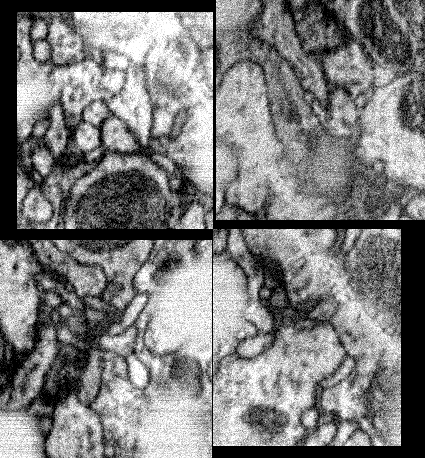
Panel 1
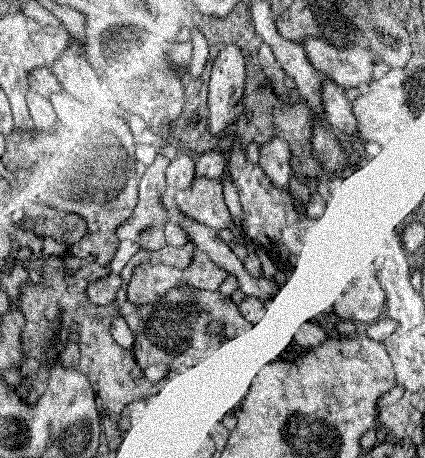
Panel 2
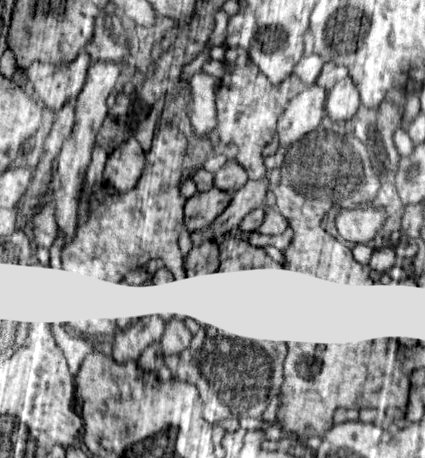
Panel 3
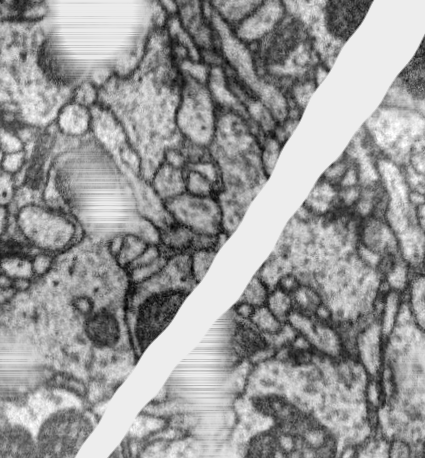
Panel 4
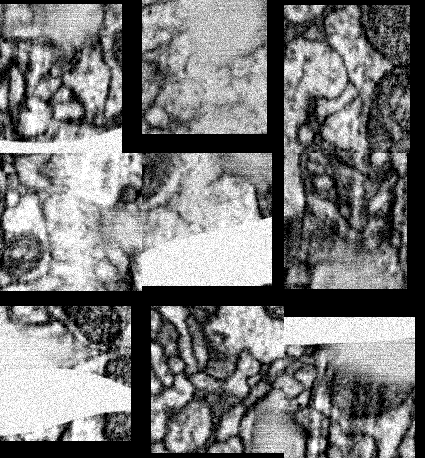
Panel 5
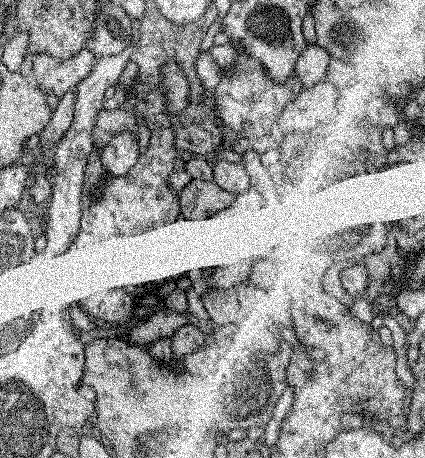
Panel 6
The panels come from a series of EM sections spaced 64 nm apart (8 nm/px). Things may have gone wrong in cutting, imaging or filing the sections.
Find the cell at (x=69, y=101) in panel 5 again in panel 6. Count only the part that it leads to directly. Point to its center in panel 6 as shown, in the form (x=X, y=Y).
(x=314, y=105)

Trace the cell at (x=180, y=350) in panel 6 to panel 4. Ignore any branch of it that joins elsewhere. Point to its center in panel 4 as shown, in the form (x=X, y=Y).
(x=266, y=321)

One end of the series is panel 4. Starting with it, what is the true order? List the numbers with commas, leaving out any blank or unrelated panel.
4, 3, 6, 2, 1, 5

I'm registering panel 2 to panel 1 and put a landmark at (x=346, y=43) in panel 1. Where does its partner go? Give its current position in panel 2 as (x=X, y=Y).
(x=333, y=29)

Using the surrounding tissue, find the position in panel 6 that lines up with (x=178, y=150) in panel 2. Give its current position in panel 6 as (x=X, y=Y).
(x=231, y=155)

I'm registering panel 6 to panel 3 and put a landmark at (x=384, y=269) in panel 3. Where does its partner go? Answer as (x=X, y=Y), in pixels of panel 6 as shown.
(x=387, y=326)

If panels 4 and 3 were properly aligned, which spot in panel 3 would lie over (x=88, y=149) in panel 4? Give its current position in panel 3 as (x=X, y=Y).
(x=320, y=139)

